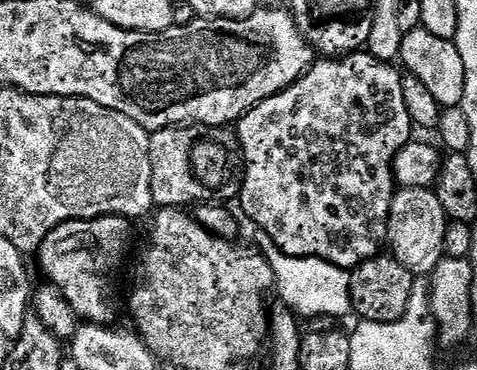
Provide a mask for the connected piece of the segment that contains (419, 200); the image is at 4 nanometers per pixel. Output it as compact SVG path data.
M403 188L392 197L392 208L388 218L388 241L390 254L414 277L431 276L440 260L445 257L448 219L442 202L435 190L429 188Z

